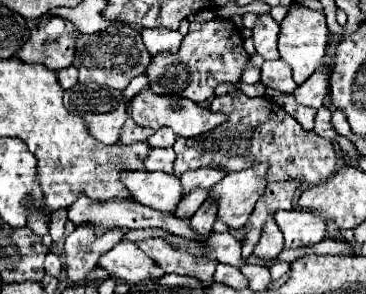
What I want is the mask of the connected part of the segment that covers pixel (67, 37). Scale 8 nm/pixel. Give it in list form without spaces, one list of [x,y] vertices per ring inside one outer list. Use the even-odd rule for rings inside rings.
[[[59,16],[41,18],[17,56],[27,64],[39,62],[51,70],[61,70],[73,62],[77,36],[83,34],[77,32],[69,20]]]

